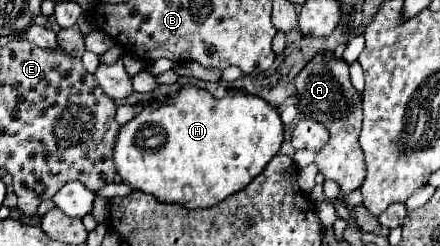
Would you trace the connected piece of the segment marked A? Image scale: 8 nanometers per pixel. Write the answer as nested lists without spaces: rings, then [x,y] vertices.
[[[319,54],[315,56],[295,78],[295,88],[299,96],[299,110],[325,124],[331,132],[329,142],[317,152],[315,164],[325,180],[333,180],[339,184],[339,202],[363,186],[365,180],[365,160],[359,146],[359,132],[361,132],[361,94],[353,88],[349,80],[349,66],[335,56]]]

